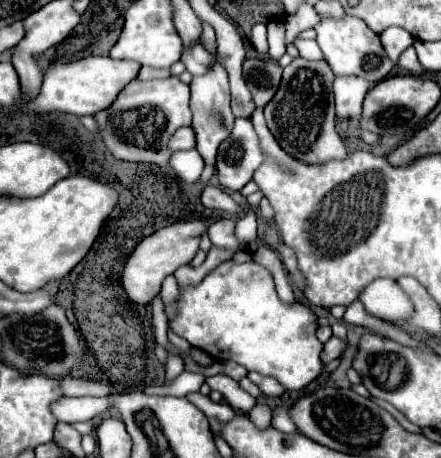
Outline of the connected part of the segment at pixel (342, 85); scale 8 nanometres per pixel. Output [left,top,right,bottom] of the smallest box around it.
[335,77,369,121]

